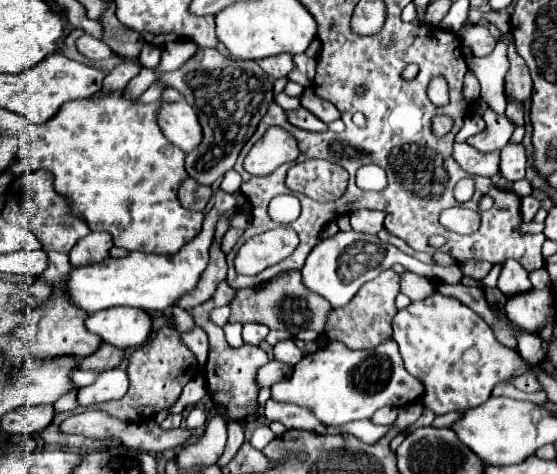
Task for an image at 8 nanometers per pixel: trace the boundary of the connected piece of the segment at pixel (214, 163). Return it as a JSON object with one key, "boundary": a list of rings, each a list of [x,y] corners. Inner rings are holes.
{"boundary":[[[197,49],[197,55],[193,55],[179,71],[161,75],[161,81],[169,81],[171,87],[181,91],[185,101],[195,109],[195,113],[199,117],[199,123],[203,127],[201,145],[197,147],[197,151],[193,151],[185,157],[187,173],[191,177],[197,177],[197,183],[205,183],[205,185],[217,183],[229,169],[233,169],[239,151],[251,139],[251,135],[255,133],[255,129],[261,123],[263,115],[267,113],[269,105],[273,103],[275,93],[273,93],[271,77],[265,75],[265,71],[255,61],[231,59],[231,57],[221,55],[217,49]]]}

